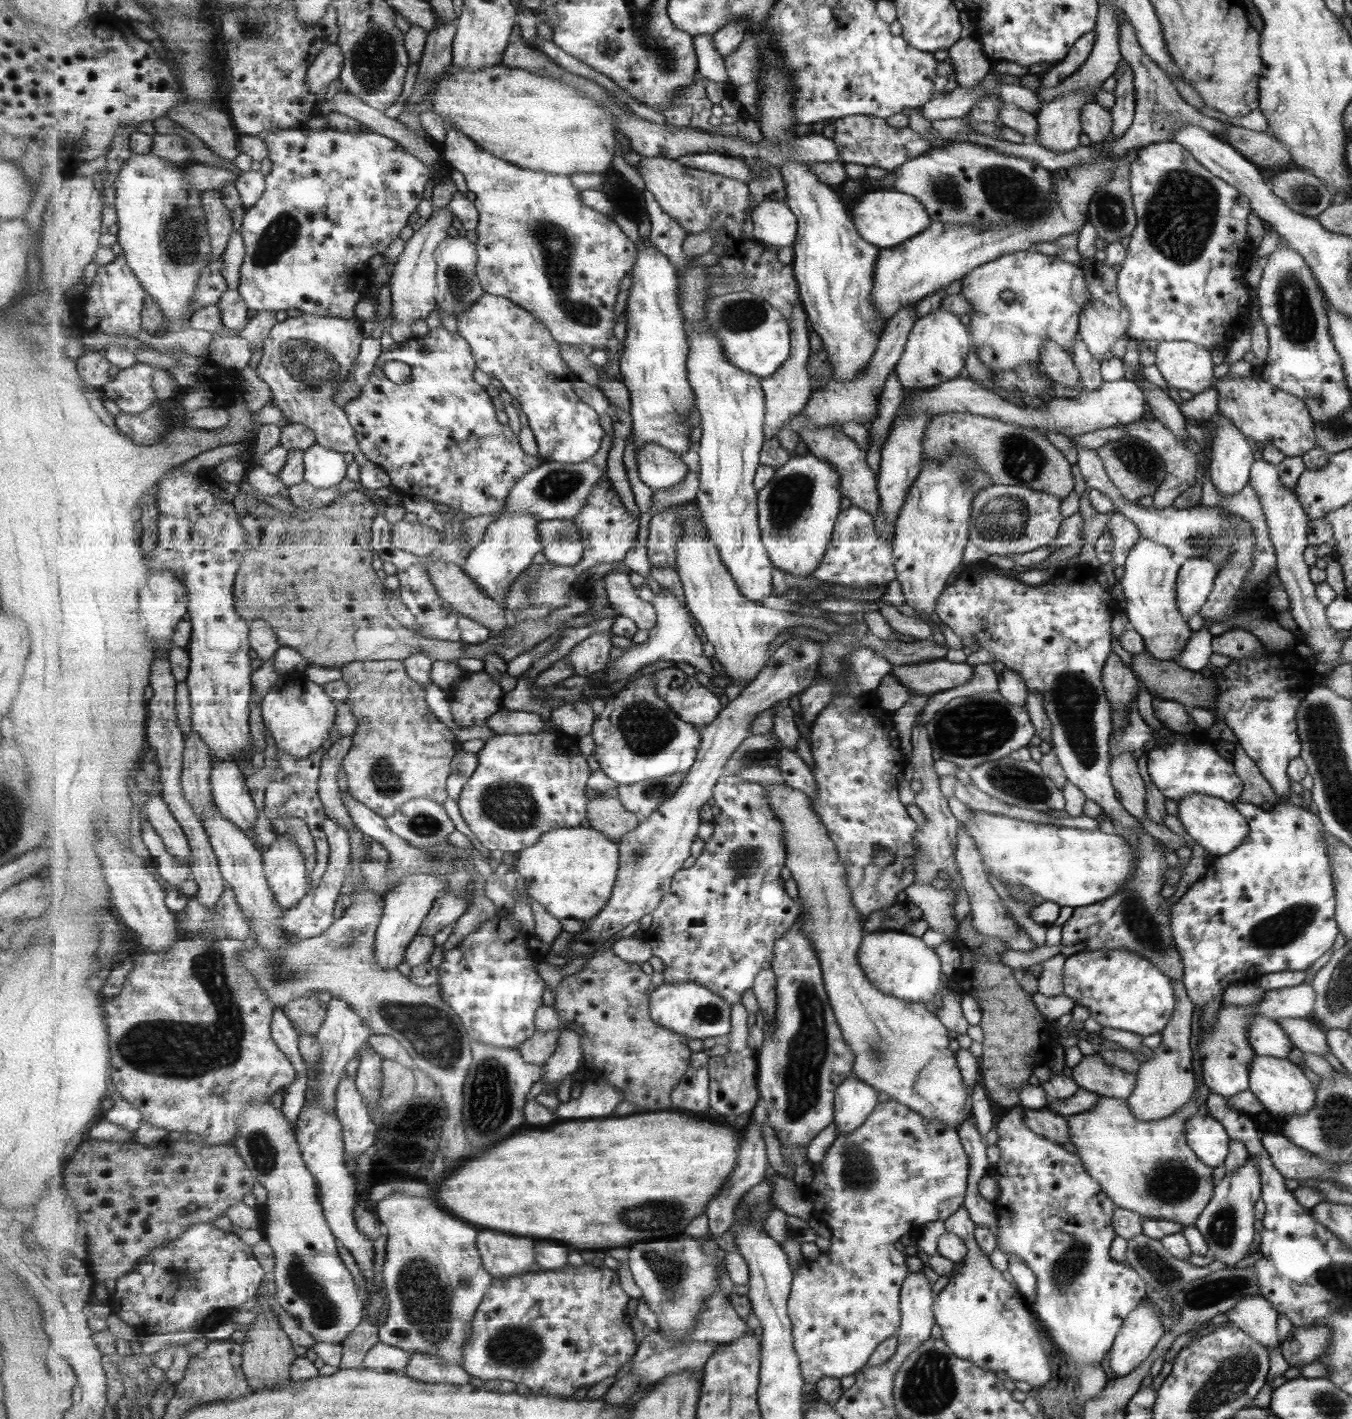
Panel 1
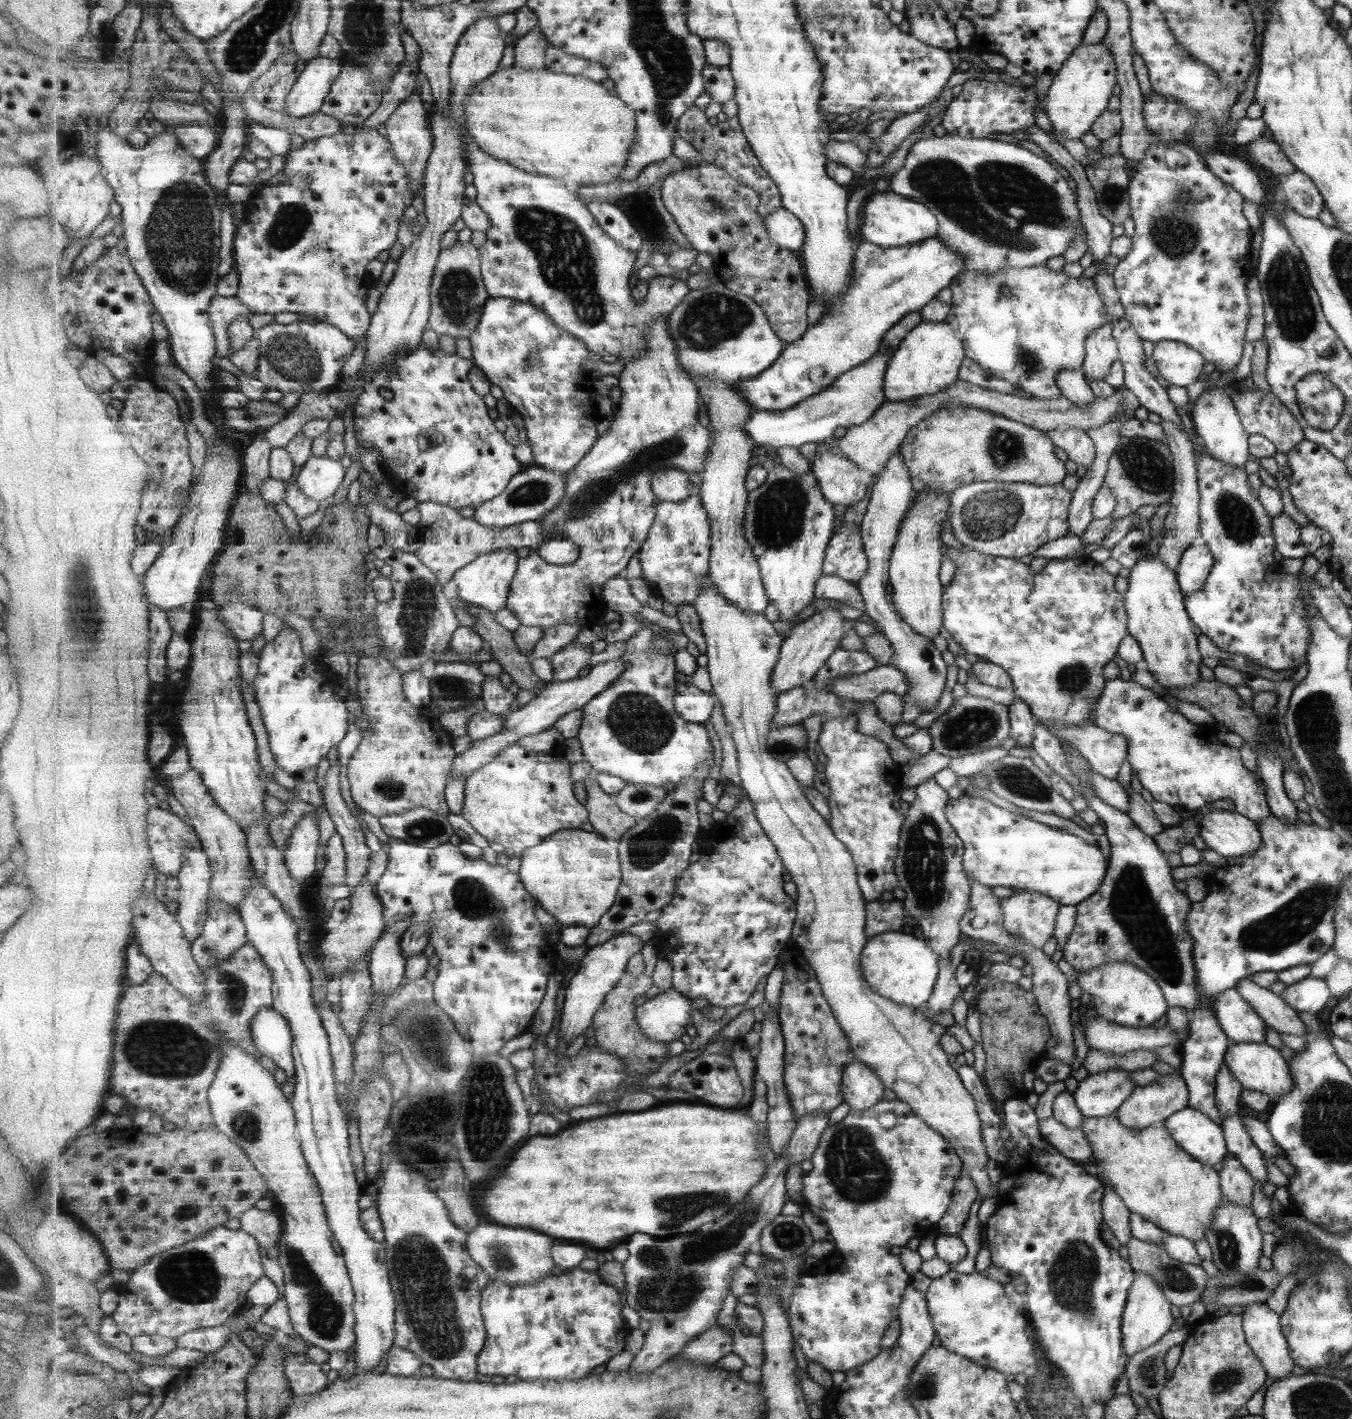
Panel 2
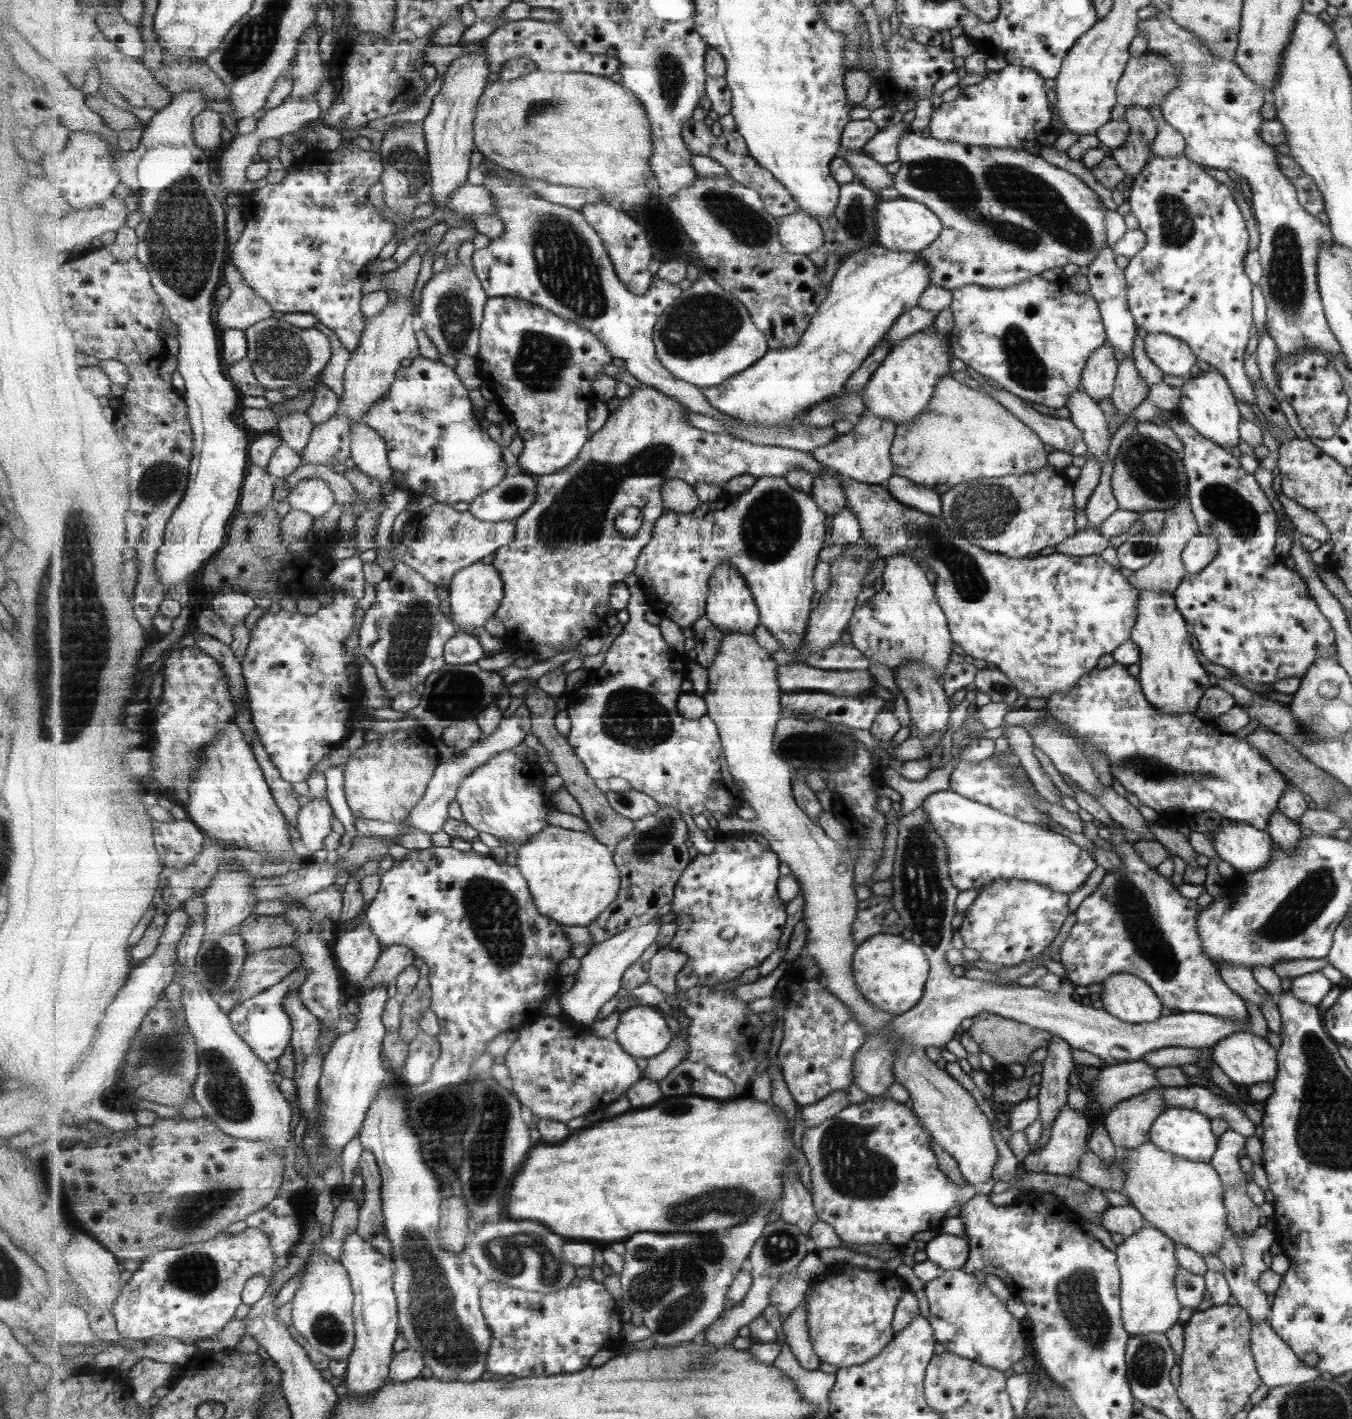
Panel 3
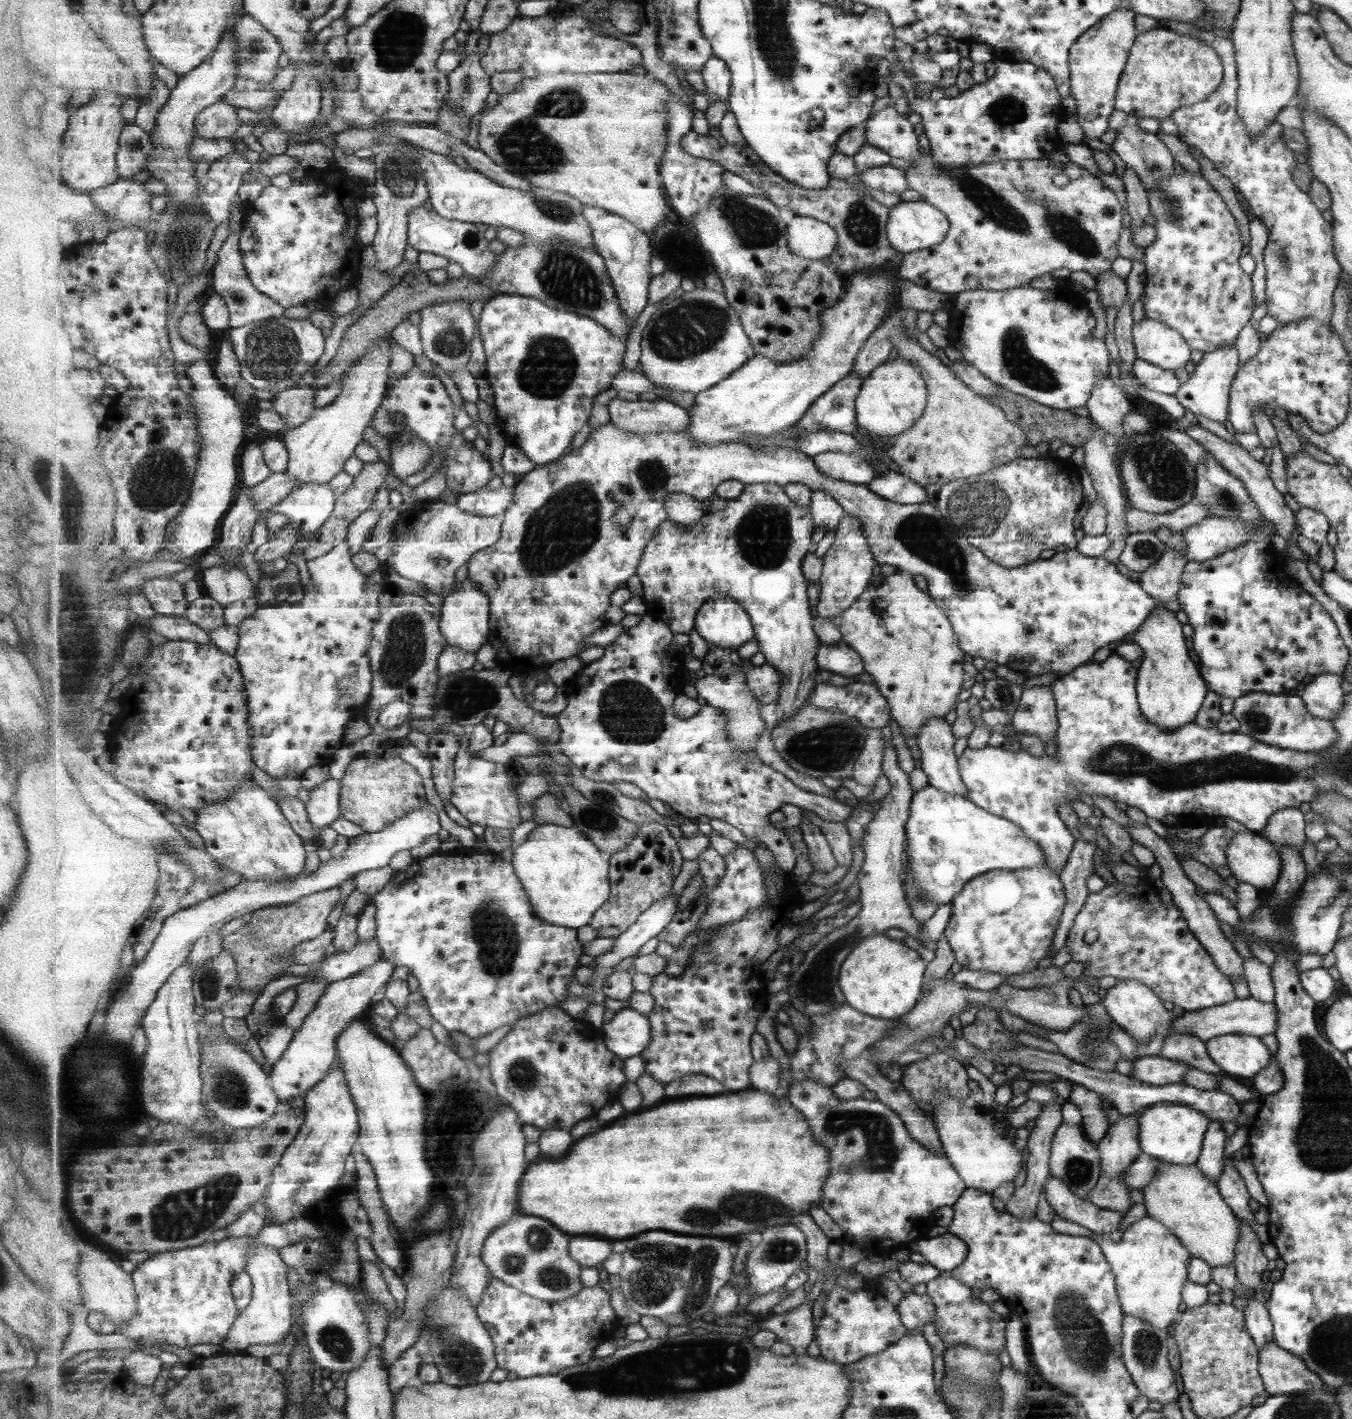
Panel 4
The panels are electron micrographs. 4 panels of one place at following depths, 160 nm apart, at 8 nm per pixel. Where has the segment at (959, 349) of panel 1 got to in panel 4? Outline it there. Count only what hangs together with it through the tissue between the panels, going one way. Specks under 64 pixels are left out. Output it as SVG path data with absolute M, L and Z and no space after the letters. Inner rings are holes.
M901 356L892 361L887 359L877 368L871 371L871 374L860 382L860 387L855 397L855 418L856 426L859 430L867 430L871 434L879 437L891 437L901 435L907 429L914 425L914 422L922 415L926 408L926 383L917 369Z

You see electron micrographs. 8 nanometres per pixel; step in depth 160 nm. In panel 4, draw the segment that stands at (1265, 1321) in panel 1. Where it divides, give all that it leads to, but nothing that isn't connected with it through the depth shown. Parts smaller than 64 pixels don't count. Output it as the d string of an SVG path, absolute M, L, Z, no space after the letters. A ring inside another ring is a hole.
M1272 1340L1258 1348L1258 1373L1267 1394L1289 1394L1317 1390L1324 1383L1306 1367L1301 1357L1279 1348Z

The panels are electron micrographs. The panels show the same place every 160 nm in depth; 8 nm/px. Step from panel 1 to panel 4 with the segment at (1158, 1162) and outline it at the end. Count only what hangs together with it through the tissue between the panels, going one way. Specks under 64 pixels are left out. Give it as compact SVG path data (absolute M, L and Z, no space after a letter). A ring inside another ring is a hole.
M1162 1163L1143 1189L1145 1216L1165 1225L1186 1247L1193 1258L1207 1263L1209 1268L1234 1264L1238 1244L1239 1221L1222 1199L1215 1182L1211 1182L1195 1164L1179 1165Z

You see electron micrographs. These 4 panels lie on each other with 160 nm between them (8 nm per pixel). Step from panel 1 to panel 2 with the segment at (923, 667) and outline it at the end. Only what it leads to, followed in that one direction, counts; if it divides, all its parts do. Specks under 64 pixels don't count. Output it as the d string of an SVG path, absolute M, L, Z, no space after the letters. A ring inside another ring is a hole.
M876 665L869 672L837 678L831 682L832 693L846 701L873 701L884 693L904 698L907 694L907 677L894 665Z

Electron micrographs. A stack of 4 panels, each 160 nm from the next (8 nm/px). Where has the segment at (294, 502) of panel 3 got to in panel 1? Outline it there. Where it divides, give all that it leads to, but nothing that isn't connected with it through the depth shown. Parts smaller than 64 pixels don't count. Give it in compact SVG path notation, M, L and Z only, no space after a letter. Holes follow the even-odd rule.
M319 443L305 452L304 480L315 488L333 488L347 478L347 462L342 452Z

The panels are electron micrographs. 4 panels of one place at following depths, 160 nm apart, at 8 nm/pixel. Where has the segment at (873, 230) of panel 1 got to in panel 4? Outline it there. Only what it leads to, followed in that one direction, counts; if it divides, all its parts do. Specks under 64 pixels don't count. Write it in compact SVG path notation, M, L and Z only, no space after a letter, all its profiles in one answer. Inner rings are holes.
M899 202L889 208L887 223L884 234L887 242L897 252L911 253L915 251L928 250L930 247L938 246L946 238L950 229L950 222L933 205L925 202Z

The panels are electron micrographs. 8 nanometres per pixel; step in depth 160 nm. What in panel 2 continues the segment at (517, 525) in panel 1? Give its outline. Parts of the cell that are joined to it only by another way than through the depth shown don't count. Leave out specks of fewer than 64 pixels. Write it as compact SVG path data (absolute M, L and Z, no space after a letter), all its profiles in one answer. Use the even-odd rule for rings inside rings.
M511 546L489 552L457 571L454 574L454 582L456 583L458 593L452 600L460 597L462 600L478 606L478 608L484 608L493 613L499 612L501 608L506 608L520 559L515 553L515 549L517 548Z

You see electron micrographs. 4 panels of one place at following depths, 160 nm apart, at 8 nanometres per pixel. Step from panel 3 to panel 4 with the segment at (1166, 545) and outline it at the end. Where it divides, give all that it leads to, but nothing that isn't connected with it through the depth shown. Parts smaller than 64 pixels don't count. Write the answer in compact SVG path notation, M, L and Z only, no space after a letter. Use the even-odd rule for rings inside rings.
M1166 547L1166 551L1147 569L1140 573L1139 584L1155 602L1161 604L1176 600L1180 574L1186 559Z

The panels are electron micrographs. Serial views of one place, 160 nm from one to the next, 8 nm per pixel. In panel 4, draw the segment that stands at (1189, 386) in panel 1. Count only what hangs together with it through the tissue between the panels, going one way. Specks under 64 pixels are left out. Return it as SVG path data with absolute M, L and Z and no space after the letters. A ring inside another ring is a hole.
M1145 317L1132 325L1131 338L1136 358L1165 370L1185 366L1192 351L1173 328Z

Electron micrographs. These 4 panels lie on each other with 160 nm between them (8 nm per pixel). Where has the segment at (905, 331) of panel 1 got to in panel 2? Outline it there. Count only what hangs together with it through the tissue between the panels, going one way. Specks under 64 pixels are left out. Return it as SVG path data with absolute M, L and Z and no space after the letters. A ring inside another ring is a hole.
M884 346L878 347L878 352L865 363L858 364L849 372L838 376L838 379L818 395L811 396L786 411L753 410L744 424L746 432L755 441L755 444L763 446L769 444L781 449L787 446L799 448L809 442L824 442L830 440L835 430L863 424L875 412L876 408L884 402L882 393L883 373L891 352Z

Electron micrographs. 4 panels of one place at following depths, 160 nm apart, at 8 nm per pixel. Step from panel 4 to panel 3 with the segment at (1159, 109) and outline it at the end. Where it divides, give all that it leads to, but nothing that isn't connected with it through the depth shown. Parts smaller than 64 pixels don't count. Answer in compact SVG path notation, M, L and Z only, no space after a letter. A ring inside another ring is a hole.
M1146 49L1139 57L1130 57L1126 63L1122 78L1118 82L1117 102L1124 107L1136 104L1147 109L1154 104L1159 105L1176 84L1176 68L1165 57Z

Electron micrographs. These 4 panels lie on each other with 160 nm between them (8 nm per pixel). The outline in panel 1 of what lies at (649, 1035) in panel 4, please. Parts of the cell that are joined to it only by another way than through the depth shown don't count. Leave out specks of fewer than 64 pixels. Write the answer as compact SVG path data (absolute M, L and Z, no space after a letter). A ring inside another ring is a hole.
M664 982L650 994L650 1015L655 1024L692 1038L729 1036L731 1030L731 1003L718 993L696 982L667 984Z

